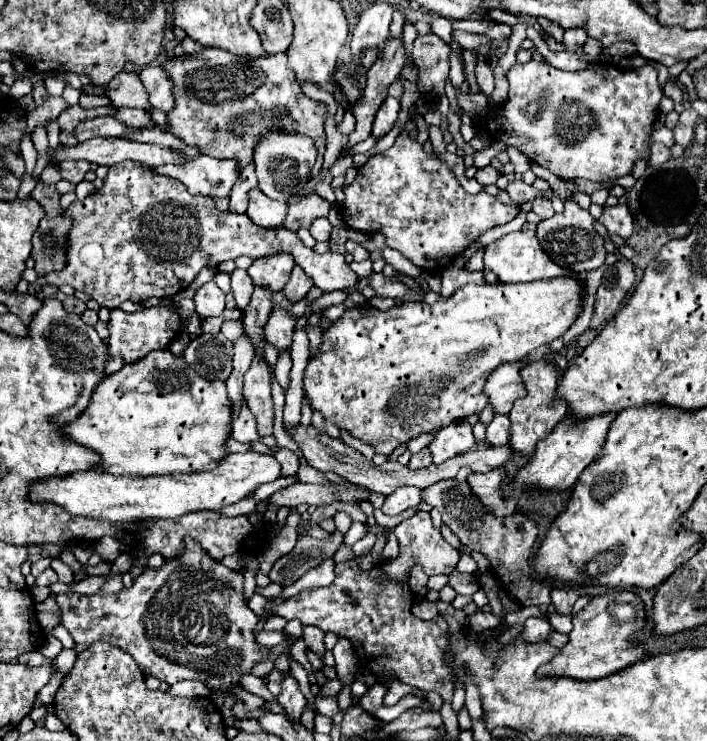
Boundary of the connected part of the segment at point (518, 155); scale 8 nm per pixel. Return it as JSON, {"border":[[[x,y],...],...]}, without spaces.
{"border":[[[508,147],[506,151],[509,155],[510,162],[514,165],[514,172],[516,174],[522,175],[530,169],[529,159],[526,155],[521,153],[521,151],[515,149],[514,147]]]}

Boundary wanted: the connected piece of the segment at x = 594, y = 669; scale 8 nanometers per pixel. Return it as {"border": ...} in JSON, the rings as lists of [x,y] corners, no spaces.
{"border":[[[609,589],[597,595],[589,605],[573,615],[573,631],[569,633],[569,643],[561,649],[557,657],[539,667],[539,677],[573,677],[581,681],[603,679],[633,665],[647,655],[647,649],[637,639],[637,633],[645,627],[645,605],[643,599],[633,589]]]}

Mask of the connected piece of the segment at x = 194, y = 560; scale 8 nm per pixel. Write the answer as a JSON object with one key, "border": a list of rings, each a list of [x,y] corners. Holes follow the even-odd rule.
{"border":[[[193,541],[181,557],[165,561],[163,569],[145,569],[131,589],[109,597],[99,593],[91,597],[57,595],[57,603],[63,611],[63,625],[77,643],[77,653],[103,639],[129,653],[141,669],[149,669],[149,675],[161,683],[197,679],[213,691],[229,693],[239,675],[249,673],[269,653],[255,643],[253,625],[259,619],[241,595],[243,575],[211,561]],[[213,679],[219,683],[211,683]]]}

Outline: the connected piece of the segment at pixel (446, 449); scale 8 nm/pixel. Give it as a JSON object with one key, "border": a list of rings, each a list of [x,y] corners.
{"border":[[[467,419],[455,421],[447,425],[447,429],[441,429],[437,437],[431,441],[429,451],[433,455],[433,463],[445,463],[447,459],[455,455],[463,455],[475,447],[475,437],[471,433],[471,425]]]}

